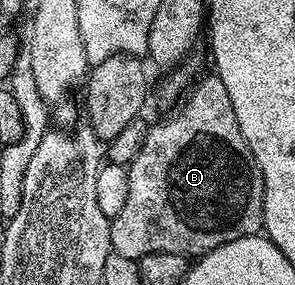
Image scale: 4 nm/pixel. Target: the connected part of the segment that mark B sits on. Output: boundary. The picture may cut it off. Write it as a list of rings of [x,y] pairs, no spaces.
[[[214,73],[202,76],[193,85],[192,92],[190,91],[191,87],[179,104],[181,107],[164,124],[153,122],[149,126],[146,141],[142,145],[142,149],[138,149],[138,157],[134,157],[134,161],[127,166],[130,189],[126,196],[126,206],[119,211],[118,217],[114,217],[110,221],[110,241],[115,254],[137,261],[150,253],[178,253],[185,257],[199,257],[230,241],[238,241],[243,235],[261,234],[264,225],[264,179],[260,176],[260,168],[256,165],[250,145],[238,129],[238,117],[234,117],[234,105],[230,105],[230,93],[226,93],[226,85],[222,85],[222,81]]]

